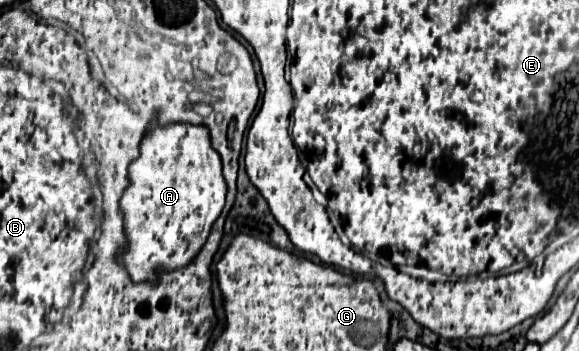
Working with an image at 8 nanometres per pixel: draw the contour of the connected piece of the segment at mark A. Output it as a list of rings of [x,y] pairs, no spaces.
[[[152,122],[140,144],[140,158],[130,164],[130,186],[120,202],[128,238],[128,250],[120,260],[132,280],[155,282],[156,270],[174,270],[190,264],[220,216],[224,198],[222,162],[216,150],[210,148],[208,128],[192,124],[158,126]]]

